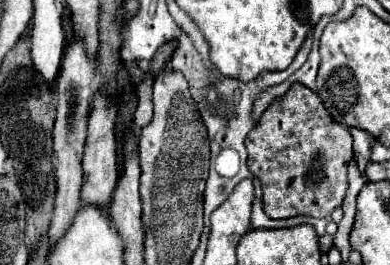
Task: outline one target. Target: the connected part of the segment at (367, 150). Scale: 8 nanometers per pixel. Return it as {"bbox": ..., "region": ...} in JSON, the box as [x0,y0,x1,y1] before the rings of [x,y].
{"bbox":[351,129,371,177],"region":[[[351,129],[351,135],[353,135],[353,149],[355,149],[355,163],[357,163],[357,169],[359,173],[365,177],[365,167],[369,165],[371,161],[371,135],[367,135],[365,131],[361,129]]]}

